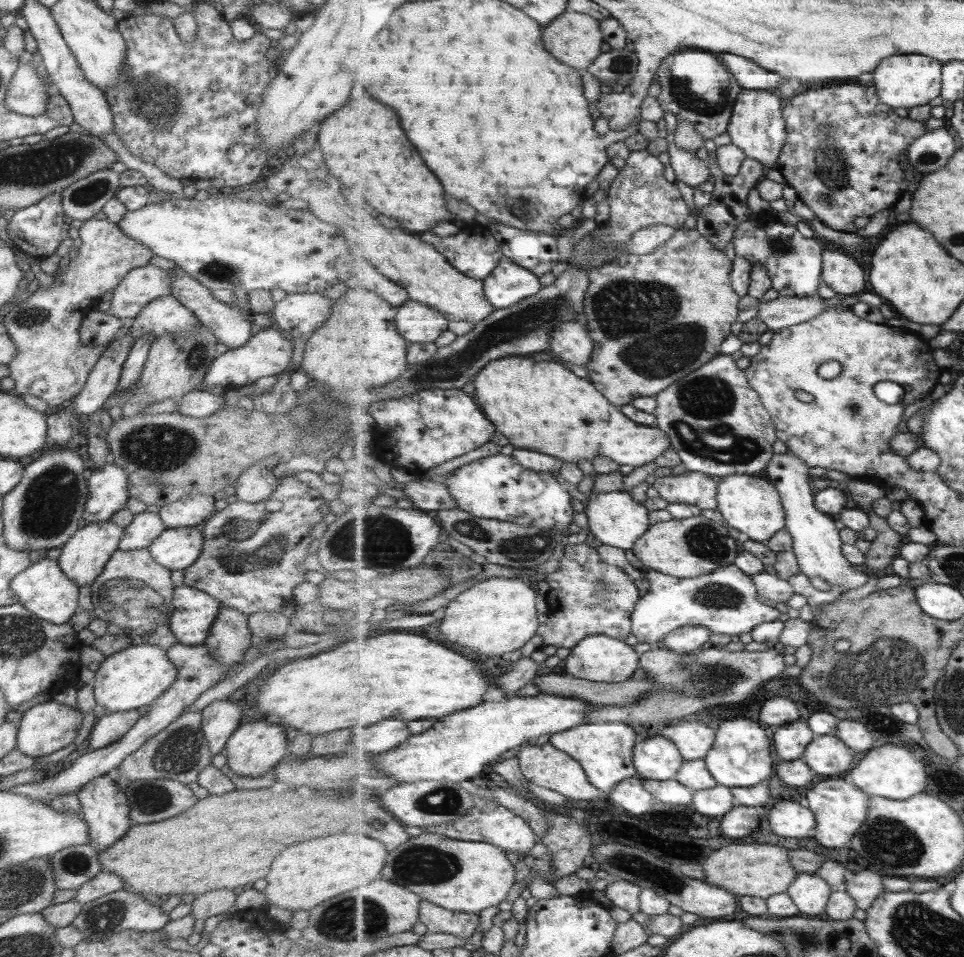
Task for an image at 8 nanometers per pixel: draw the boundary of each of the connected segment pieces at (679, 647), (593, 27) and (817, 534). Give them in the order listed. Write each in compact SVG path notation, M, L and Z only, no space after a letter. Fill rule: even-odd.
M687 625L671 632L658 646L672 648L680 653L692 653L709 645L711 633L712 630L706 626Z
M565 12L545 27L547 48L563 64L571 64L577 70L589 68L604 53L599 21L579 12Z
M787 450L783 454L774 454L766 467L765 476L782 496L786 512L786 529L792 534L794 551L800 563L800 570L808 577L823 578L831 587L837 585L846 590L859 588L869 582L866 573L855 570L853 564L843 554L842 535L835 526L835 517L823 512L816 505L816 494L811 486L811 467L800 456Z

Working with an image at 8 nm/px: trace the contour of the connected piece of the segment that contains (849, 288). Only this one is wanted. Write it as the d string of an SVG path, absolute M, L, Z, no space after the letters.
M824 250L822 280L838 296L853 296L869 288L865 270L853 258L837 250Z

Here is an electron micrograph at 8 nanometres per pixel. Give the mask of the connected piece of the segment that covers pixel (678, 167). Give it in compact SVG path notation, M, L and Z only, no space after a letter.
M674 142L668 145L670 165L675 172L675 180L681 180L691 188L705 184L712 176L708 159L701 160L701 153L680 148Z

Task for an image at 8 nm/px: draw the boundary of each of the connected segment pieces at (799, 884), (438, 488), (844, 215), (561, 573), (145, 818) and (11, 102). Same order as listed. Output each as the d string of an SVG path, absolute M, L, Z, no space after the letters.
M802 872L796 876L788 893L799 907L800 915L821 914L826 912L827 901L835 890L823 877L812 873Z
M427 478L411 481L404 486L406 496L421 510L429 512L429 510L458 508L454 496L451 496L449 489L439 481Z
M843 84L801 92L783 112L786 116L787 140L779 155L779 171L796 190L798 199L812 210L821 223L833 230L856 234L855 218L871 218L881 210L893 208L907 192L911 182L919 178L909 160L909 166L902 167L899 156L906 154L908 157L910 146L928 133L927 124L895 114L895 109L880 99L875 84Z
M586 543L565 545L559 569L549 573L545 581L549 586L544 596L549 619L538 630L543 638L543 646L573 649L591 635L607 635L625 640L632 634L632 614L642 597L641 592L621 567L603 562L595 546Z
M169 779L132 780L123 791L129 805L129 819L136 824L172 818L196 801L186 784Z
M30 64L16 68L3 97L9 112L23 116L39 116L46 109L44 86Z

